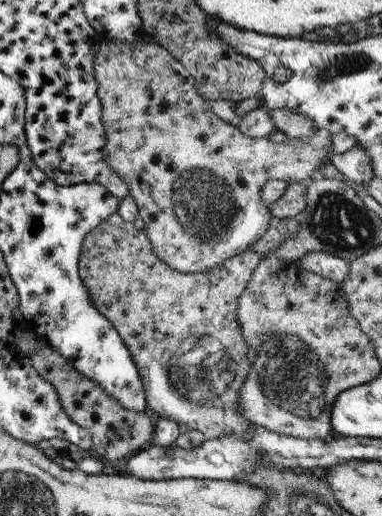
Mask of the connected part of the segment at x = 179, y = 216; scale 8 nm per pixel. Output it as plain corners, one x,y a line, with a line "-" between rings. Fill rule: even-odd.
105,35
96,45
95,60
93,60
93,73
97,81
95,95
99,97
101,103
101,121
105,127
105,163
113,169
113,173
125,181
128,195
136,203
138,214
145,224
144,233
147,241
151,243
155,256
167,265
170,269
181,273
201,273
217,266
219,263
226,261
229,257
241,254
254,245
261,238
269,226
271,212
267,204
261,200
261,187
269,179
279,179
286,184
289,181
308,182
316,177
316,172
331,155
332,144
326,134
315,133
307,137
291,137
285,135
281,142
267,140
266,136
252,138
239,133
237,126
229,124
225,120
209,113
207,101
199,96
198,90
195,89
195,80
189,72
179,64
173,56
162,45
155,42
145,42
143,40
133,42
123,42
119,38
113,38

